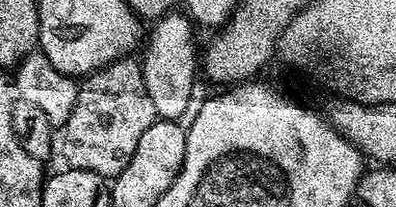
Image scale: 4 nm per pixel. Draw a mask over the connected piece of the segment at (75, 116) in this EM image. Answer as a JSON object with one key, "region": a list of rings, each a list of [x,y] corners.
{"region":[[[132,55],[117,57],[79,82],[72,110],[62,126],[64,157],[68,160],[65,162],[71,168],[94,171],[99,177],[114,179],[134,155],[142,131],[157,119],[143,82],[141,62]]]}

